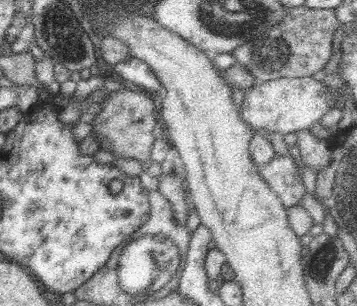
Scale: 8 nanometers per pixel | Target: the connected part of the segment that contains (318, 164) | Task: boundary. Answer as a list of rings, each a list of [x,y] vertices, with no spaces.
[[[310,129],[295,132],[296,146],[300,150],[298,158],[302,158],[302,163],[306,165],[308,171],[318,174],[320,169],[328,167],[332,161],[333,146],[326,139],[320,139],[312,135]]]

